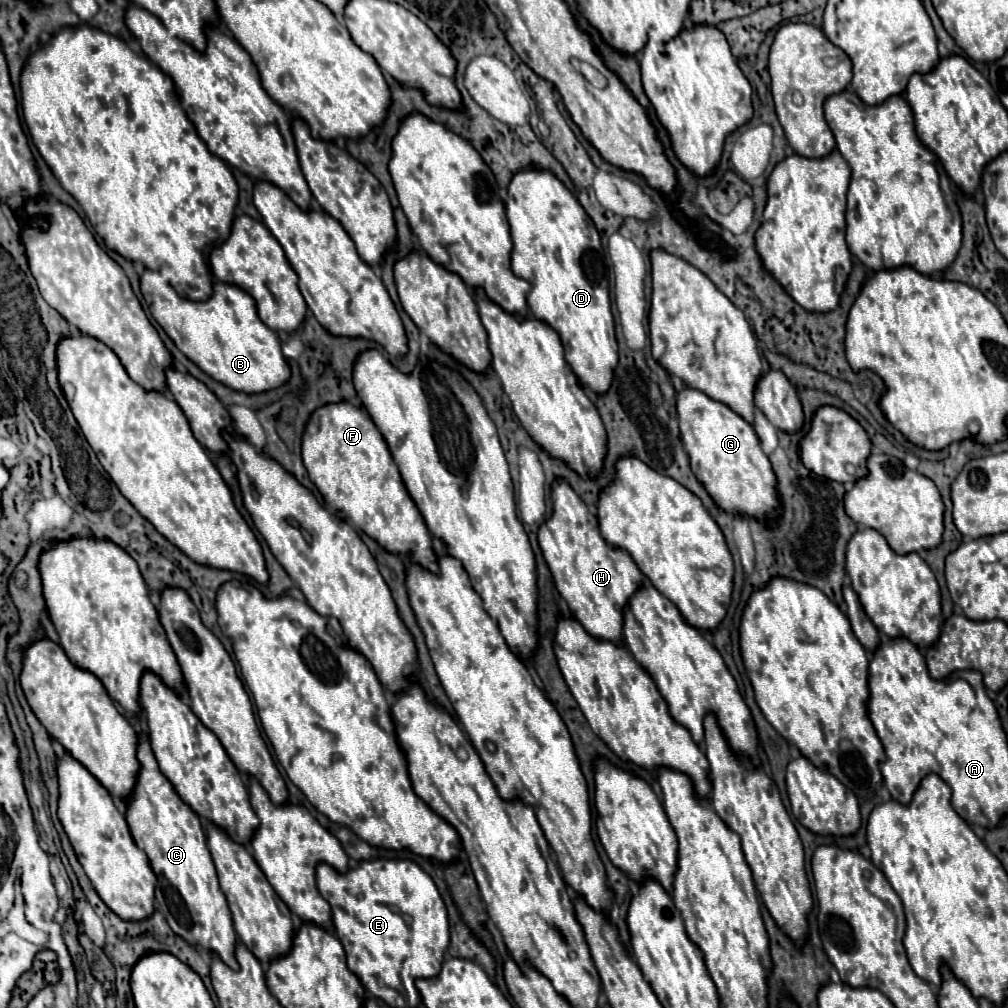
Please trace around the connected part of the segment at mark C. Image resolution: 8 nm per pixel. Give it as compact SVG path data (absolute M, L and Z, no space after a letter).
M138 733L136 751L140 771L136 775L136 785L126 797L126 821L134 843L146 853L150 867L156 875L156 907L166 917L172 931L184 937L188 943L200 943L206 951L216 951L224 963L238 969L234 957L236 931L232 927L230 909L224 893L220 891L216 869L206 845L206 835L202 831L202 819L186 805L172 783L164 777L158 761L152 753L148 733Z

